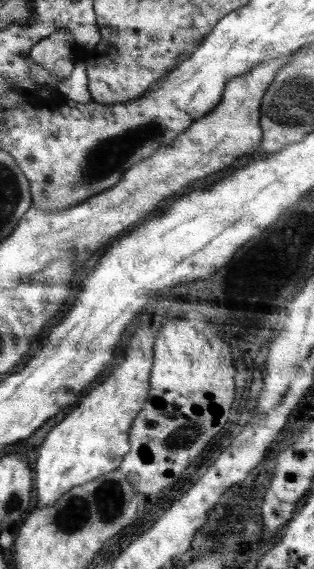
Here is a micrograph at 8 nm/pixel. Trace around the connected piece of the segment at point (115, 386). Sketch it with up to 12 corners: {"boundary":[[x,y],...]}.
{"boundary":[[149,325],[47,433],[36,507],[118,469],[147,399]]}

